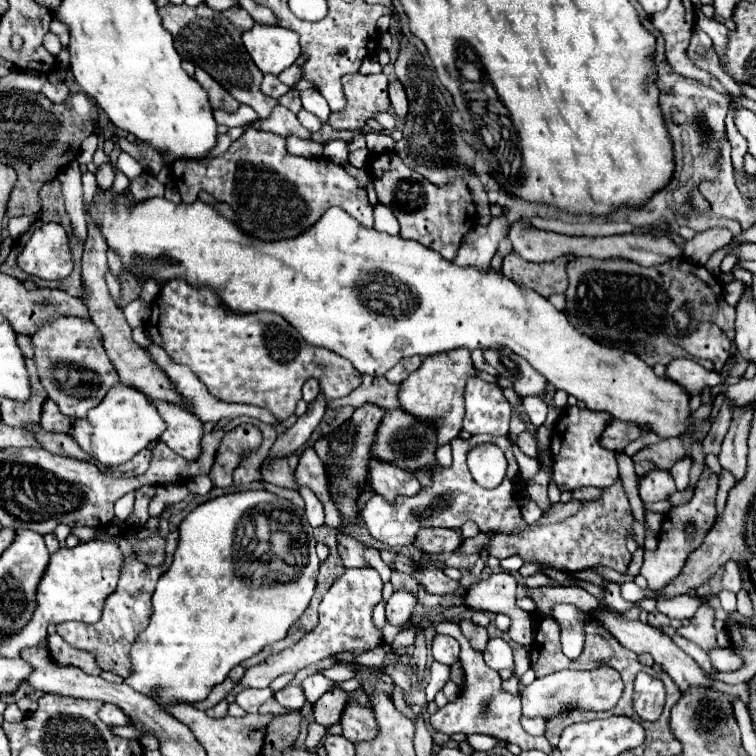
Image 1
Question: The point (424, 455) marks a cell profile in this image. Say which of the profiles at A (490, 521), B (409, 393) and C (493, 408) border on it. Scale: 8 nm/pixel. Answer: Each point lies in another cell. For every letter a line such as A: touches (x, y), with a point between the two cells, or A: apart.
A: touches (430, 478)
B: touches (423, 419)
C: apart

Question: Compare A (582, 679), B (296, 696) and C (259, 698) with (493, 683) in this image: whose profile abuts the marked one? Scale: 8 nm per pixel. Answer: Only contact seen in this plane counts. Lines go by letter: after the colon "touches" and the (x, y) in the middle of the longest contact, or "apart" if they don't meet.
A: touches (521, 706)
B: apart
C: apart

